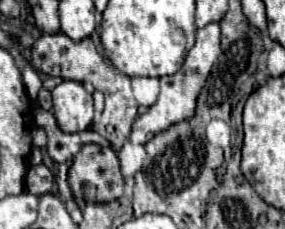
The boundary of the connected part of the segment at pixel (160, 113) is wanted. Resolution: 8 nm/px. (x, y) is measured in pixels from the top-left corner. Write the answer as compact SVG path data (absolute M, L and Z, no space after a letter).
M209 23L207 27L197 29L197 41L191 47L191 51L187 53L187 59L185 59L183 67L175 75L169 75L169 77L161 79L161 93L159 93L155 105L135 119L131 135L129 135L131 143L145 145L159 131L167 131L167 127L171 127L173 123L181 123L181 121L193 119L195 117L195 103L197 103L199 91L203 89L203 83L207 81L207 75L211 73L211 67L213 67L213 63L217 61L219 55L221 55L219 23Z

